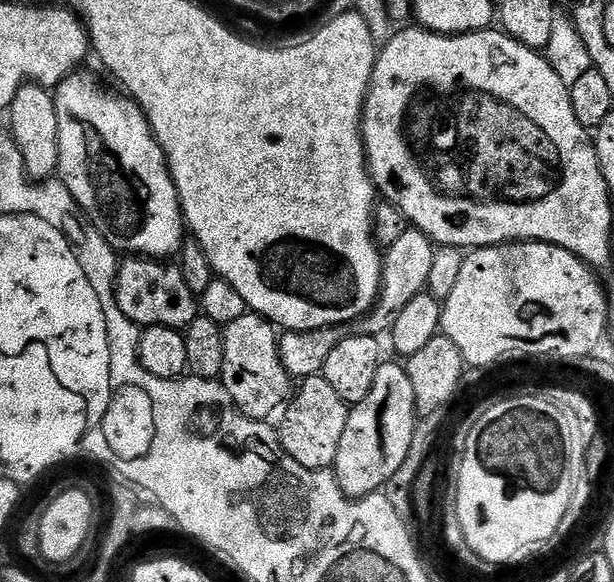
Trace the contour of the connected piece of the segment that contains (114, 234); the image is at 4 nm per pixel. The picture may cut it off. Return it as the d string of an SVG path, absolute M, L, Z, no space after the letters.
M79 75L67 76L53 92L59 123L58 179L63 181L69 194L79 203L79 211L89 221L90 227L103 235L105 242L115 253L127 258L174 257L185 243L183 208L179 204L171 172L167 168L167 155L155 141L146 114L134 100L124 99L122 95L114 96L113 93L106 92L93 77Z

